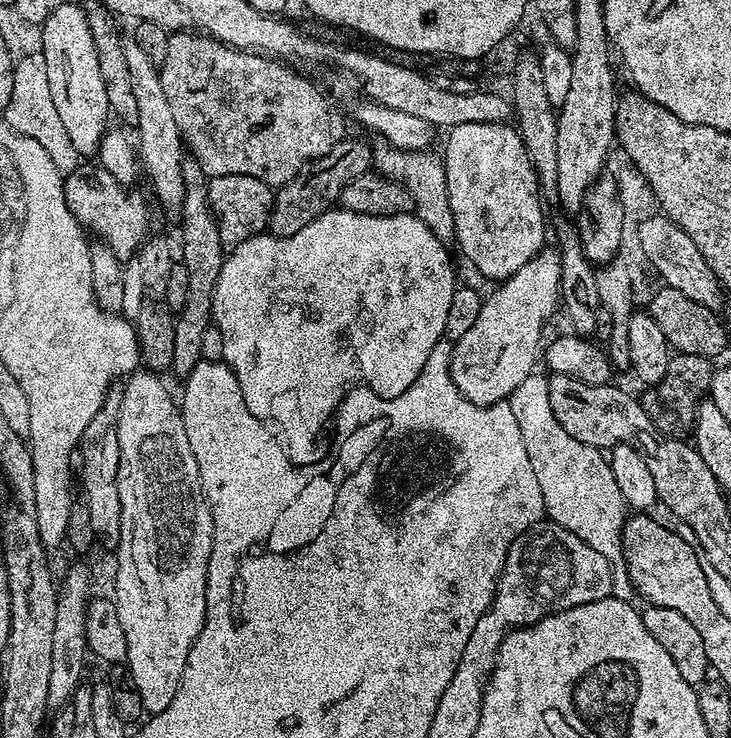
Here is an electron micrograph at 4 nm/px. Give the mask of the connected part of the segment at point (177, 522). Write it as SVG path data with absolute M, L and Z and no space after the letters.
M137 370L123 385L122 414L118 414L118 494L122 502L122 530L116 556L116 596L114 603L122 630L126 634L126 667L138 686L145 713L166 710L178 694L182 670L190 646L198 638L206 618L206 582L212 549L212 509L204 496L202 477L198 474L196 452L190 450L181 405L172 401L168 388L155 372Z

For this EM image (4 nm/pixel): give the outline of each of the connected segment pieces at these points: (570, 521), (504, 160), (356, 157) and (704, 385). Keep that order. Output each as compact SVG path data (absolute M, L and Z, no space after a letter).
M540 375L526 377L518 385L518 390L509 394L507 402L510 410L514 410L518 430L522 430L522 443L526 445L530 466L534 466L538 487L542 489L547 519L570 530L570 534L578 534L578 538L582 538L590 550L598 550L598 554L602 554L602 558L606 558L606 562L612 565L611 599L631 601L636 591L624 565L622 534L626 505L622 490L618 490L618 482L614 482L614 474L605 453L594 446L586 446L586 442L578 442L578 438L562 430L550 406L548 376Z
M462 122L462 126L454 126L447 129L446 136L448 141L444 144L444 152L442 151L442 159L444 161L444 169L446 170L446 190L450 194L450 214L454 214L454 237L455 243L460 243L460 252L485 276L488 280L496 280L492 282L503 282L512 277L517 270L526 262L535 260L539 252L545 247L544 241L544 208L540 205L540 196L542 197L542 189L539 180L536 179L536 171L528 157L526 146L522 142L519 131L511 123L501 122Z
M340 140L333 143L332 148L322 158L313 160L288 184L279 185L272 202L272 213L268 219L267 231L273 236L293 236L302 230L302 226L310 226L314 218L329 211L339 201L342 186L361 174L369 171L374 164L374 152L360 140Z
M685 352L673 355L668 362L666 370L666 378L662 378L662 382L655 386L649 387L645 396L642 396L642 403L646 414L654 421L657 432L662 436L672 436L675 440L682 440L693 435L696 427L696 408L701 400L705 399L706 393L712 386L712 373L714 364L707 356L695 356L694 354L686 354Z

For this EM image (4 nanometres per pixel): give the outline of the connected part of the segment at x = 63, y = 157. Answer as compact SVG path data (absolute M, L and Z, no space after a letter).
M32 50L29 56L24 56L15 61L12 69L14 90L10 90L10 106L2 113L2 118L20 136L34 138L46 154L50 154L54 166L58 166L61 174L73 172L79 168L82 158L74 146L70 146L70 134L62 127L58 118L58 110L54 106L54 97L50 94L50 78L46 74L46 58L39 50Z

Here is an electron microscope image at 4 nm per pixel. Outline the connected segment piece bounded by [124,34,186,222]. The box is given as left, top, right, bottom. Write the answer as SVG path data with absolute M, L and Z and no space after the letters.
M135 35L124 36L126 62L130 73L130 87L134 89L134 99L138 105L138 122L134 126L134 140L138 145L138 160L142 165L143 175L148 175L156 198L164 207L166 215L172 222L179 221L182 202L186 198L186 182L184 181L184 161L186 148L180 136L178 122L174 122L174 113L166 94L162 91L162 78L157 64L138 46Z

